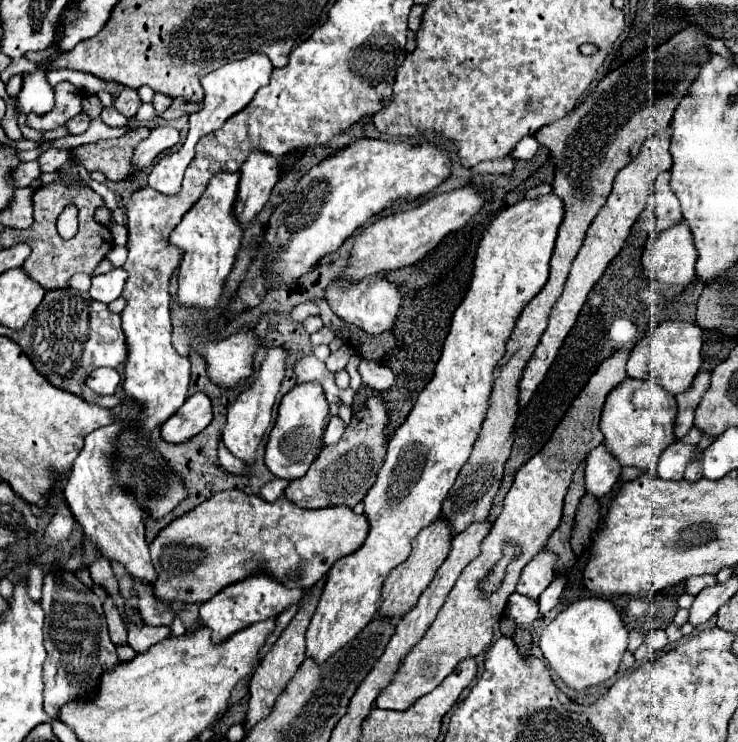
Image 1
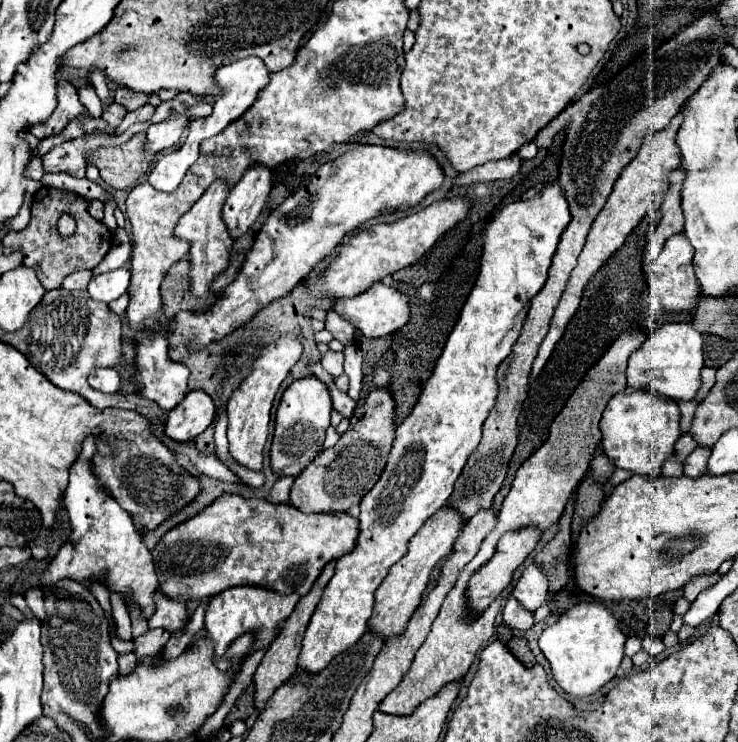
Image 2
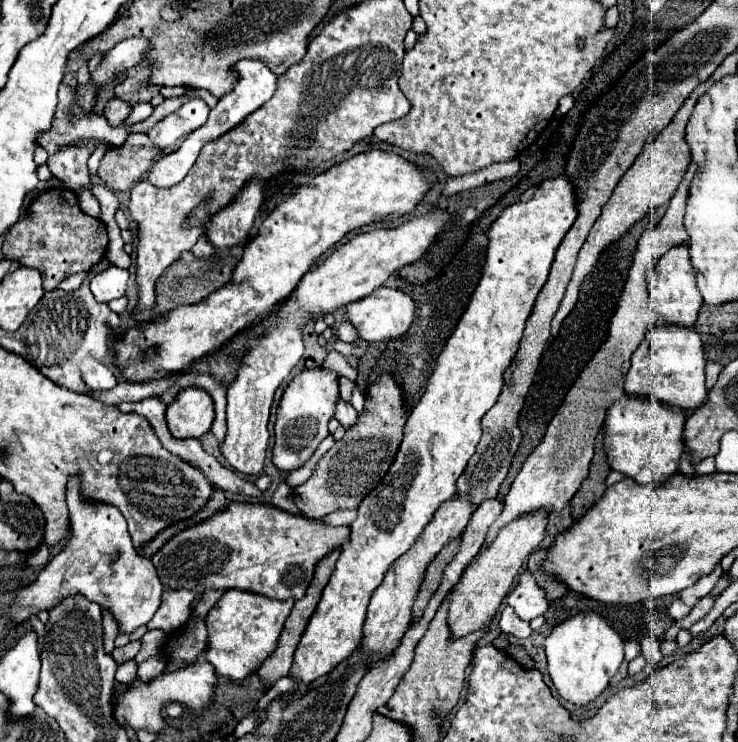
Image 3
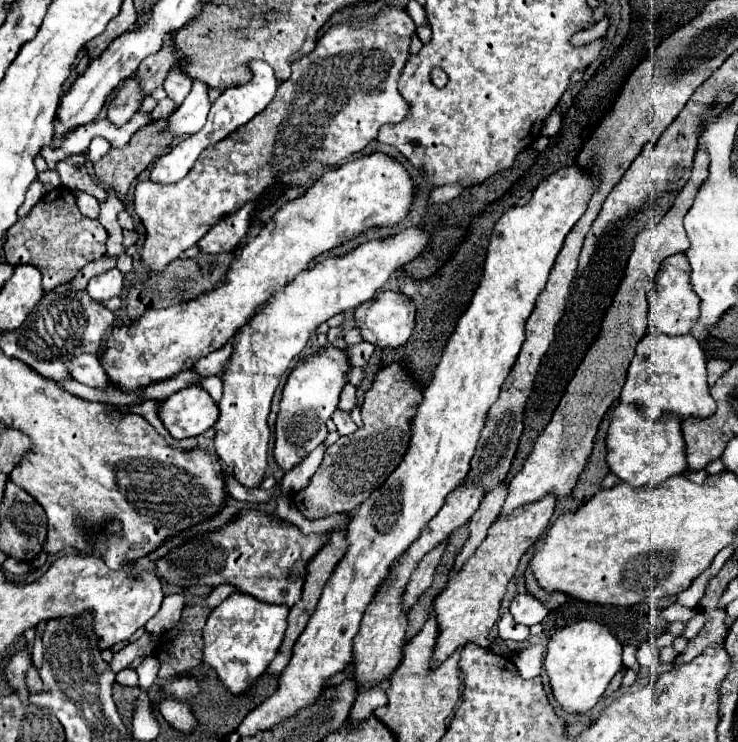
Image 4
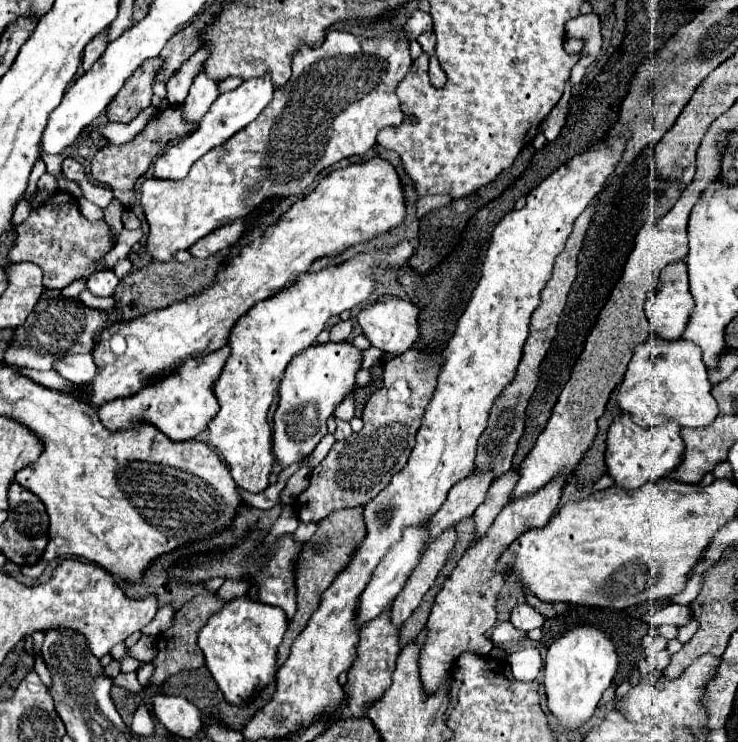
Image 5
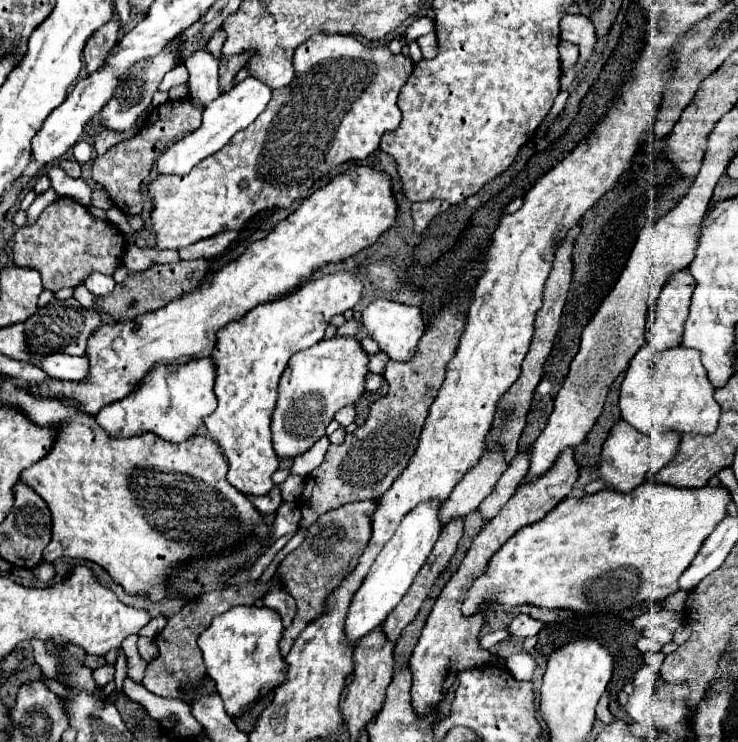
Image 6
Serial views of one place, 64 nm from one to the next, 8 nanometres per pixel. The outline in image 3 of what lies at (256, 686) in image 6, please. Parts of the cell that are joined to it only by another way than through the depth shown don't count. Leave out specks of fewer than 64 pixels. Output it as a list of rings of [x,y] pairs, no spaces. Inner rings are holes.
[[[228,590],[220,598],[220,602],[208,612],[208,620],[206,620],[208,662],[216,668],[220,676],[226,676],[232,682],[242,682],[244,678],[254,674],[278,646],[278,638],[286,618],[290,616],[292,604],[294,604],[292,598],[280,602],[252,592]]]

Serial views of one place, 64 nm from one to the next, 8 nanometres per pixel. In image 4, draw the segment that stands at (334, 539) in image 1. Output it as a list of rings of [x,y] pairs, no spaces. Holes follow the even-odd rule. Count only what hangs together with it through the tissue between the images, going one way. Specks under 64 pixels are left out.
[[[254,510],[242,512],[232,524],[208,534],[206,538],[186,542],[156,562],[158,576],[168,584],[192,586],[220,586],[232,584],[268,604],[284,604],[292,608],[302,596],[308,560],[324,546],[324,534],[304,536],[294,524],[274,520]]]

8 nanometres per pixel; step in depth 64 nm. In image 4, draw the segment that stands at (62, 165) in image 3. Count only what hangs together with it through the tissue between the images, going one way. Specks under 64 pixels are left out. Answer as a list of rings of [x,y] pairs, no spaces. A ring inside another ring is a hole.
[[[74,154],[74,156],[68,156],[66,160],[58,162],[56,172],[58,172],[60,180],[62,180],[62,186],[66,186],[66,188],[70,188],[70,190],[86,192],[86,194],[94,196],[98,202],[104,202],[104,200],[108,198],[106,188],[100,188],[100,186],[88,176],[86,158],[84,158],[82,154]]]

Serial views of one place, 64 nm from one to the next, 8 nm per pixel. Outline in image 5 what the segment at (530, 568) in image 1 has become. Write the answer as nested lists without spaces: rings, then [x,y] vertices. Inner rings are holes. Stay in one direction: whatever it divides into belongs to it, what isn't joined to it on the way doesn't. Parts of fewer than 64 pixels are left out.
[[[520,604],[514,608],[510,622],[514,628],[522,630],[522,632],[530,632],[534,628],[540,628],[544,624],[544,616],[538,614],[534,608],[530,608],[528,604]]]

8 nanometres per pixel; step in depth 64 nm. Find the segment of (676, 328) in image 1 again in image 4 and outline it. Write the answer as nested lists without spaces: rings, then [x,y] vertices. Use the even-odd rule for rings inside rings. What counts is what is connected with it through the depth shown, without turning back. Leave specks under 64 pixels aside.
[[[648,334],[644,340],[640,340],[626,374],[626,384],[620,392],[620,402],[636,408],[658,408],[682,418],[712,416],[716,412],[716,402],[708,392],[706,356],[698,340],[690,334]]]

